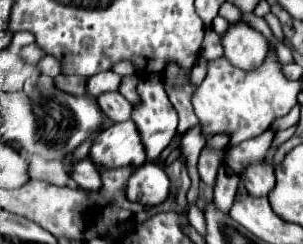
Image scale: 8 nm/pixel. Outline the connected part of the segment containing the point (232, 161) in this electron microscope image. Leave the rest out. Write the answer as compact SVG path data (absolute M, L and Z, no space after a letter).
M268 130L266 134L260 134L248 142L242 142L240 146L232 148L230 154L226 156L226 166L232 168L236 174L240 174L250 164L262 162L268 148L272 146L272 140L274 140L274 132Z

